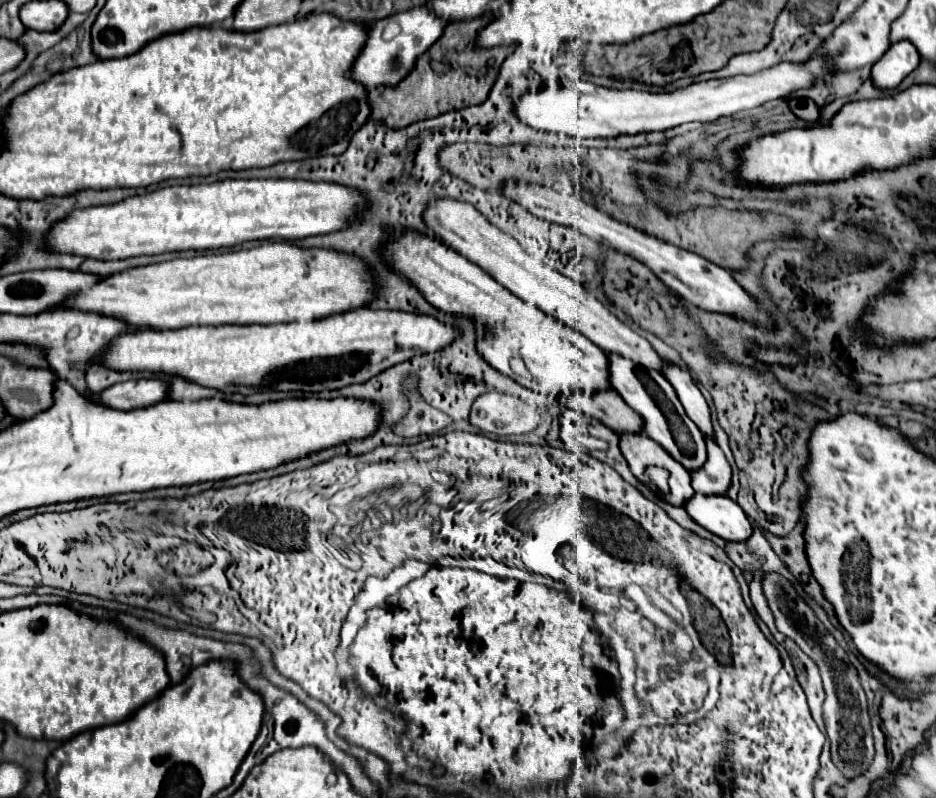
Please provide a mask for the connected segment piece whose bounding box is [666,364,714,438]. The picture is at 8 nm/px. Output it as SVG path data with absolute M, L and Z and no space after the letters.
M666 364L666 378L672 372L672 386L676 388L676 394L680 396L680 402L684 404L684 410L688 412L688 418L692 418L692 422L700 428L700 432L706 438L714 438L714 428L712 428L712 414L710 408L700 392L700 388L694 384L690 372L680 370L678 366Z

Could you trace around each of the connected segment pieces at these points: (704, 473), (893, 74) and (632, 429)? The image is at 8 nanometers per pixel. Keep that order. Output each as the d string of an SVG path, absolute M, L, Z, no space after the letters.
M706 440L706 444L708 464L700 472L692 472L692 488L704 496L724 496L732 482L730 464L714 440Z
M906 40L900 44L892 44L890 50L872 66L872 84L880 90L896 88L916 66L920 64L920 56L916 56L916 48Z
M600 392L600 396L590 396L584 408L588 416L598 418L608 428L618 434L642 434L644 420L642 416L632 410L618 392Z

